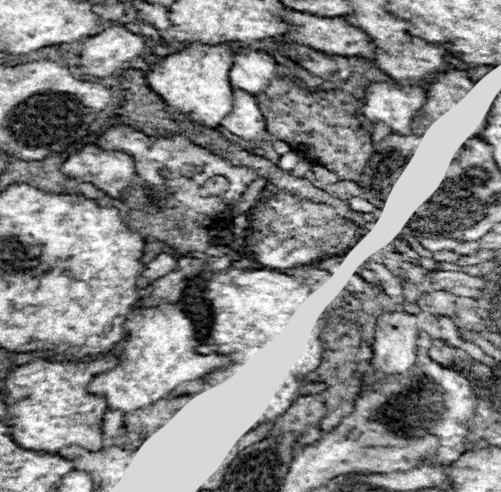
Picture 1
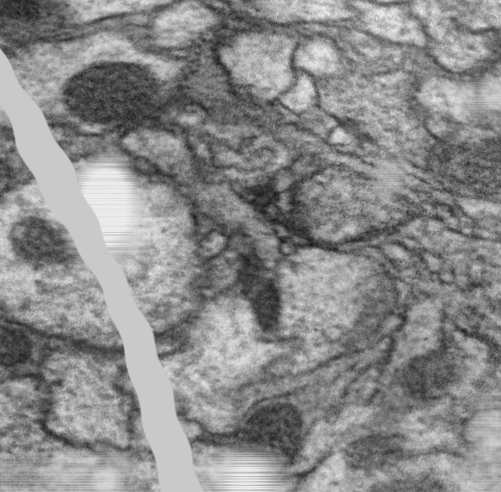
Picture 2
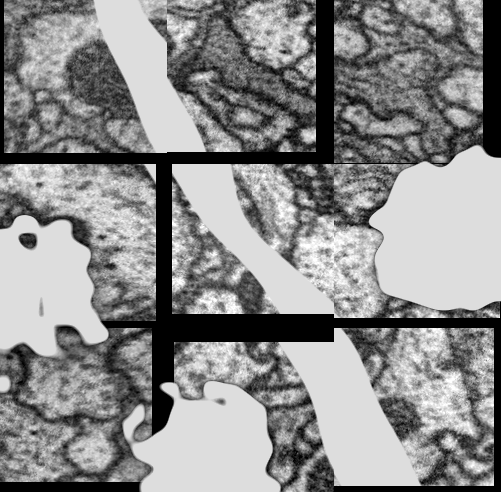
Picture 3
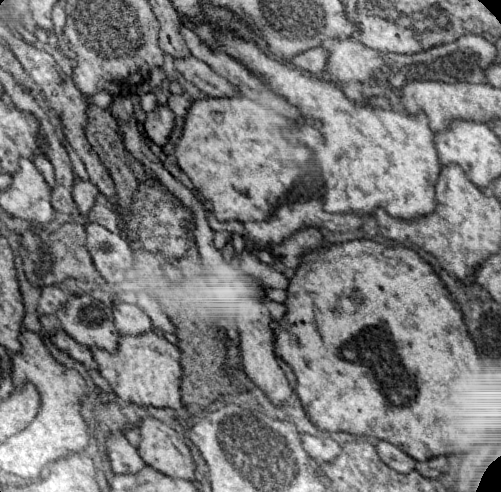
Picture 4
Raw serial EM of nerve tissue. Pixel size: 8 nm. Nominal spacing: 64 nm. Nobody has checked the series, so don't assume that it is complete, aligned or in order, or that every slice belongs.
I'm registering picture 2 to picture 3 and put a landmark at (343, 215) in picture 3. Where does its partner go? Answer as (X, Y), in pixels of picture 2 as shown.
(330, 241)

